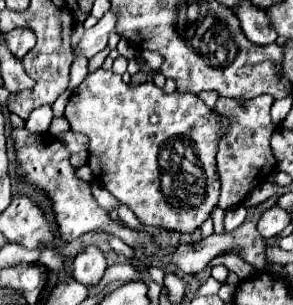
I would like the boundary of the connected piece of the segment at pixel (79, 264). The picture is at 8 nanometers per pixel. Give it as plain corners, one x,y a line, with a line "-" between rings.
94,245
84,247
84,249
78,253
78,257
74,259
74,263
72,263
74,279
76,279
78,283
86,285
86,287
96,285
96,283
102,279
106,267
108,267
108,265
106,265
104,253
102,253
98,247
94,247

